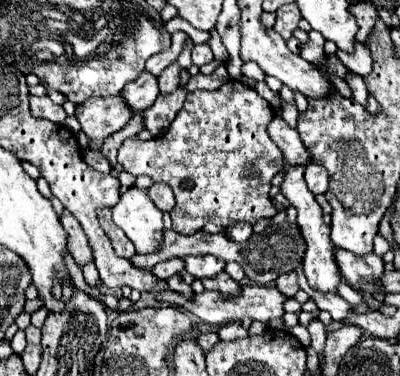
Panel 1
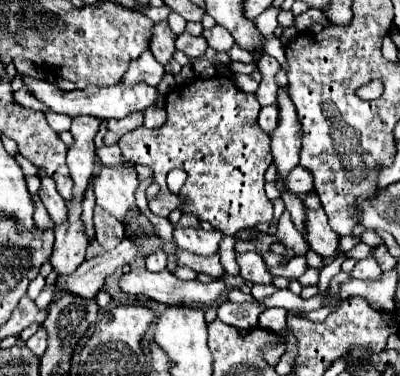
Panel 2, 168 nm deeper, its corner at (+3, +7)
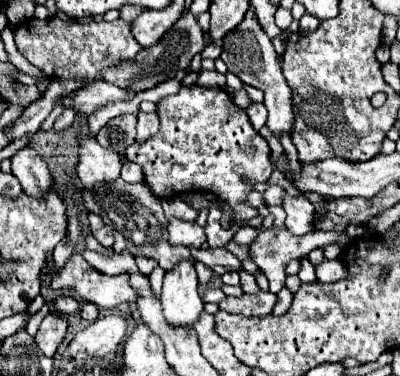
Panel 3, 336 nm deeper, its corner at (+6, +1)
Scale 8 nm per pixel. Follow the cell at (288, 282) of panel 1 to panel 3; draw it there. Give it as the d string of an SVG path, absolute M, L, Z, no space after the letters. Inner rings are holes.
M191 247L191 255L195 261L201 261L205 263L207 267L211 267L211 271L215 275L223 275L223 273L229 273L229 271L241 271L241 263L237 261L237 257L233 253L229 253L227 249L193 249Z

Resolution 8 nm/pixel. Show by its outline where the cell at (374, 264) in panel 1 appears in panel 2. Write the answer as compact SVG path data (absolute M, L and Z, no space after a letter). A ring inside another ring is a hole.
M324 209L306 211L306 225L308 245L312 245L318 255L322 255L324 259L348 259L348 255L340 249L340 237L328 225Z

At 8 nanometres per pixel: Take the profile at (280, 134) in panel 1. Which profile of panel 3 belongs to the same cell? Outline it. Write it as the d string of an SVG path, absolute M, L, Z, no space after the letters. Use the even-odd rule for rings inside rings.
M249 103L249 107L245 111L247 111L247 117L249 117L251 125L259 131L261 125L265 125L265 121L267 121L267 109L265 109L265 105L263 103Z

